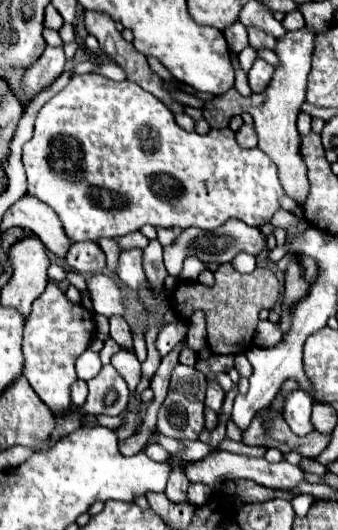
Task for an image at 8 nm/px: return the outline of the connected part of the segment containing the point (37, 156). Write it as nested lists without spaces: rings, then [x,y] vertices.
[[[78,74],[74,76],[68,86],[64,90],[60,90],[54,98],[50,98],[38,112],[36,116],[36,124],[34,124],[34,138],[30,142],[24,144],[24,156],[22,156],[24,168],[26,168],[26,176],[28,176],[28,192],[32,192],[36,198],[40,198],[44,204],[48,204],[60,218],[66,236],[72,242],[80,242],[80,240],[100,240],[100,238],[116,238],[116,236],[126,236],[130,232],[140,230],[144,224],[150,226],[180,226],[180,228],[202,228],[202,230],[212,230],[218,228],[220,224],[224,224],[230,218],[238,218],[242,222],[246,222],[248,226],[260,228],[264,224],[268,224],[272,220],[272,216],[280,210],[280,198],[286,194],[280,178],[278,178],[278,166],[272,162],[272,158],[262,152],[260,148],[242,148],[236,142],[236,134],[230,128],[212,128],[208,134],[200,136],[196,132],[186,132],[182,130],[176,122],[174,122],[174,114],[150,92],[142,90],[136,82],[130,80],[110,80],[106,76],[100,74]]]

